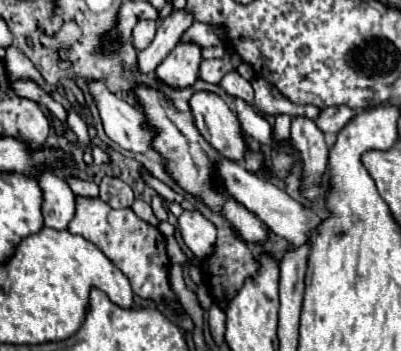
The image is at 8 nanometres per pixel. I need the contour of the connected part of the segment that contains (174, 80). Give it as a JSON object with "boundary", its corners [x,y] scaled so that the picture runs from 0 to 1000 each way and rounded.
{"boundary":[[[441,125],[392,188],[387,222],[426,251],[471,251],[491,234],[501,137],[491,125]]]}

